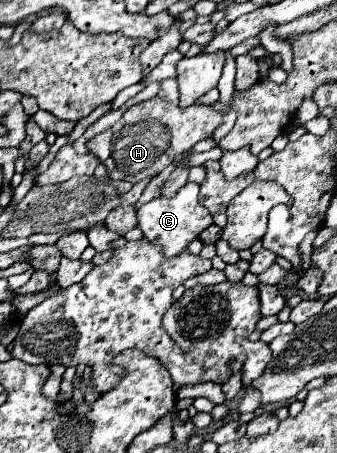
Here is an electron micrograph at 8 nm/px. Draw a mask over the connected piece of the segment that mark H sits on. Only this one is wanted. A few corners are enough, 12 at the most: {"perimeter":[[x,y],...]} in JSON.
{"perimeter":[[175,79],[87,141],[109,179],[139,183],[223,115],[177,105]]}

